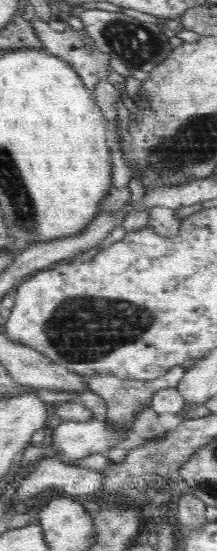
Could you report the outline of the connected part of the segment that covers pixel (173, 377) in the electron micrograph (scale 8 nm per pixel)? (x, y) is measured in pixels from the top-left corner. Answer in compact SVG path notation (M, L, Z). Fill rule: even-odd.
M183 365L173 367L169 372L166 372L163 376L148 380L140 381L135 379L122 379L114 377L113 375L95 375L92 377L84 377L84 382L88 384L88 390L94 393L100 394L105 399L106 414L105 423L109 423L109 427L115 427L117 431L131 431L132 422L134 421L136 412L142 408L149 407L152 401L152 396L161 389L176 388L178 382L183 378L186 373L186 369Z

